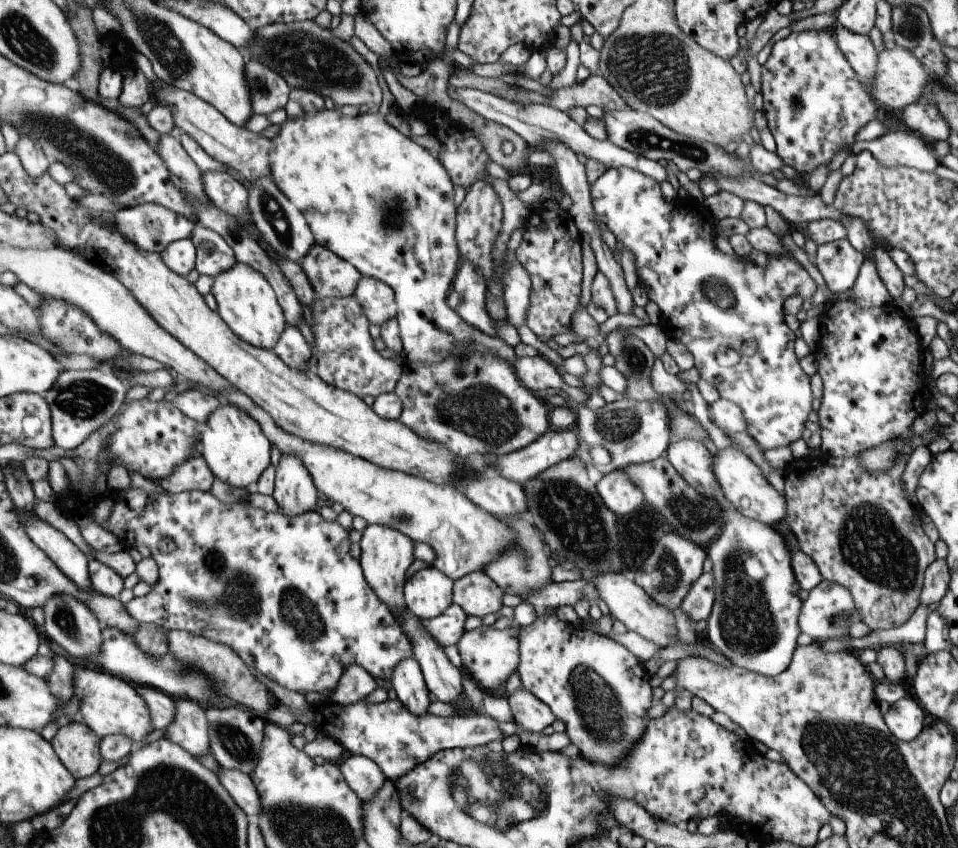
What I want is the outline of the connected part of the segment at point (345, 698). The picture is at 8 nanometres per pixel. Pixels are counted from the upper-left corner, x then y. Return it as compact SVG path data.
M349 664L343 668L339 683L340 687L329 698L339 706L355 704L376 689L376 681L357 664Z

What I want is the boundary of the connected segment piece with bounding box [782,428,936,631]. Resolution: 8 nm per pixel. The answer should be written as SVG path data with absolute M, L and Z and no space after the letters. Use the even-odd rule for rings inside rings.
M907 428L893 440L897 444L897 456L885 472L867 472L857 456L837 458L822 452L794 459L784 469L785 516L782 520L797 540L799 550L815 564L821 579L835 582L851 594L860 620L871 631L891 629L907 622L917 607L925 568L936 560L934 544L921 528L919 513L903 494L901 474L911 454L910 432Z

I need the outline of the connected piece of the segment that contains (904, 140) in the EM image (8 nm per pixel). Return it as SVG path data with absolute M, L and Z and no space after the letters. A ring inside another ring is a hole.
M888 132L868 142L855 142L851 152L868 151L881 166L903 166L931 173L940 162L930 140L914 132Z

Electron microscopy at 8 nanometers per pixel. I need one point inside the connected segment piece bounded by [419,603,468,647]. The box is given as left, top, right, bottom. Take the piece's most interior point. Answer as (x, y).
(447, 628)

